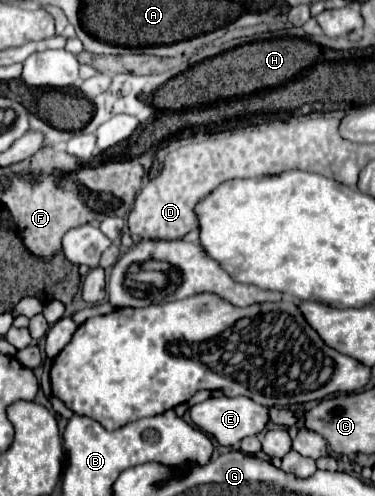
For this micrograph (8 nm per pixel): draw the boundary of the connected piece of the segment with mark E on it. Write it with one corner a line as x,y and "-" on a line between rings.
213,396
201,404
195,404
191,406
189,410
191,414
191,420
201,428
205,430
207,434
215,436
215,440
221,444
221,446
237,446
243,438
247,436
257,436
269,422
269,408
267,406
261,406
253,400
249,400
247,396
237,396
237,398
227,398
227,396

